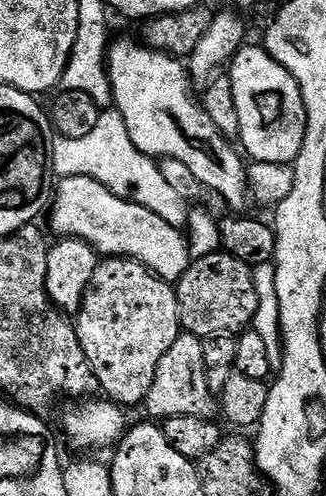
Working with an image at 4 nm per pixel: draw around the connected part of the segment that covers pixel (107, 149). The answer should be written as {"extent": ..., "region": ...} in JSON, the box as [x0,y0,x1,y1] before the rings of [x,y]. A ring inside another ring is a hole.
{"extent":[53,110,188,228],"region":[[[104,110],[97,121],[97,129],[85,137],[56,138],[53,143],[53,171],[54,174],[56,171],[56,176],[65,179],[93,177],[93,181],[101,181],[101,185],[105,185],[117,197],[133,201],[145,209],[153,209],[153,213],[169,221],[169,225],[186,228],[188,200],[177,197],[177,192],[165,182],[165,177],[161,177],[159,163],[133,145],[133,137],[129,137],[129,129],[125,129],[125,117],[121,117],[119,111]]]}

